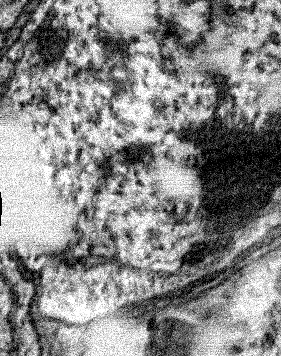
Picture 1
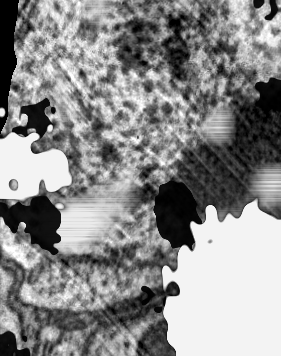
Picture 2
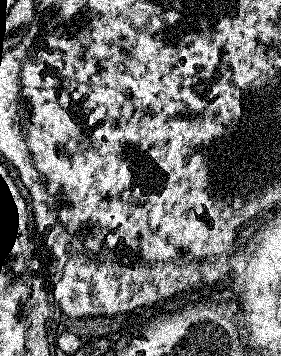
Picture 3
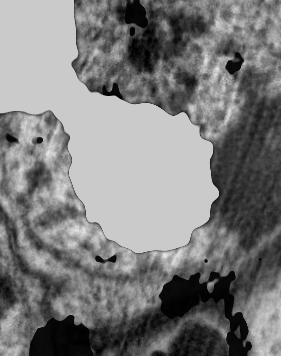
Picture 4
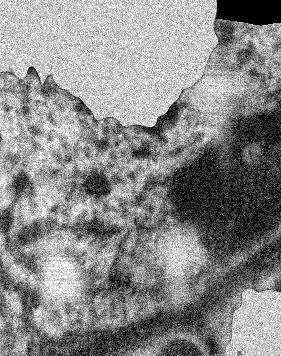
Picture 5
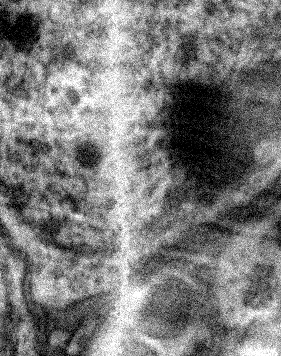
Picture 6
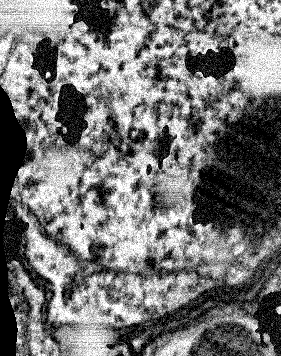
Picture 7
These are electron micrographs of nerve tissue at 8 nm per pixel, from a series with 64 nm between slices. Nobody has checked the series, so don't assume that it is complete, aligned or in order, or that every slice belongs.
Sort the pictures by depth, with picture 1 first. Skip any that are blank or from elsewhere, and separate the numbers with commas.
1, 6, 3, 5, 4, 2, 7

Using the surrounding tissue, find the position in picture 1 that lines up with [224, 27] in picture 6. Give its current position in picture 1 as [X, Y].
[256, 71]

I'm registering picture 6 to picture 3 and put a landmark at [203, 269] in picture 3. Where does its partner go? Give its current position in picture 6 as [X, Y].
[165, 237]

